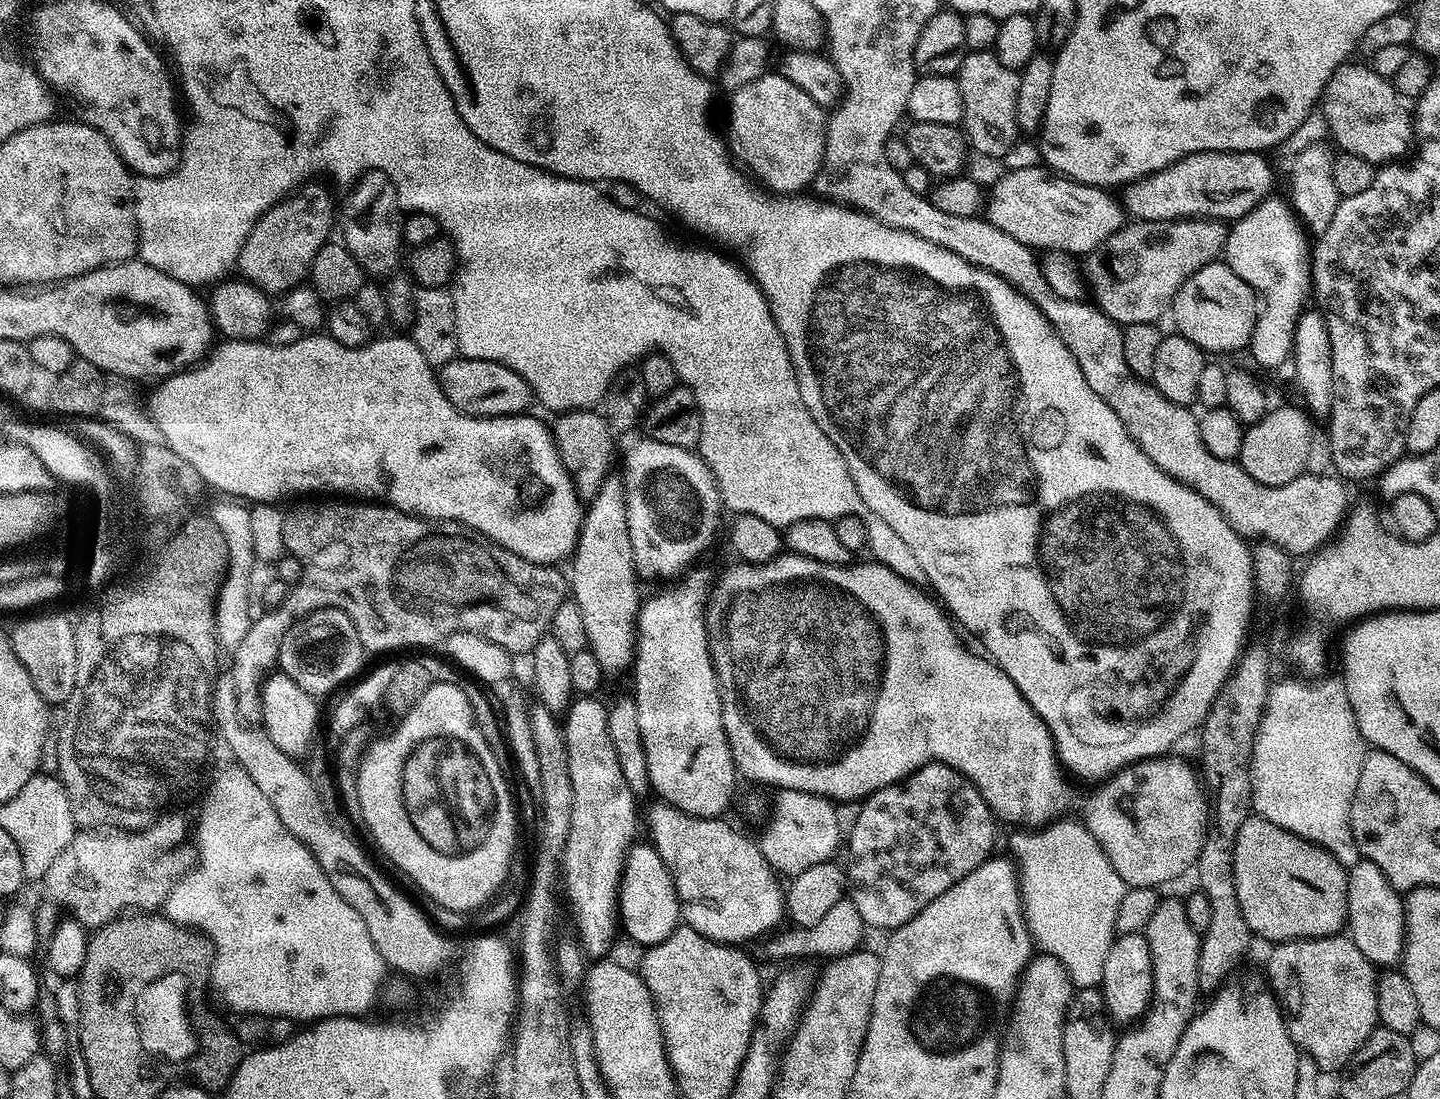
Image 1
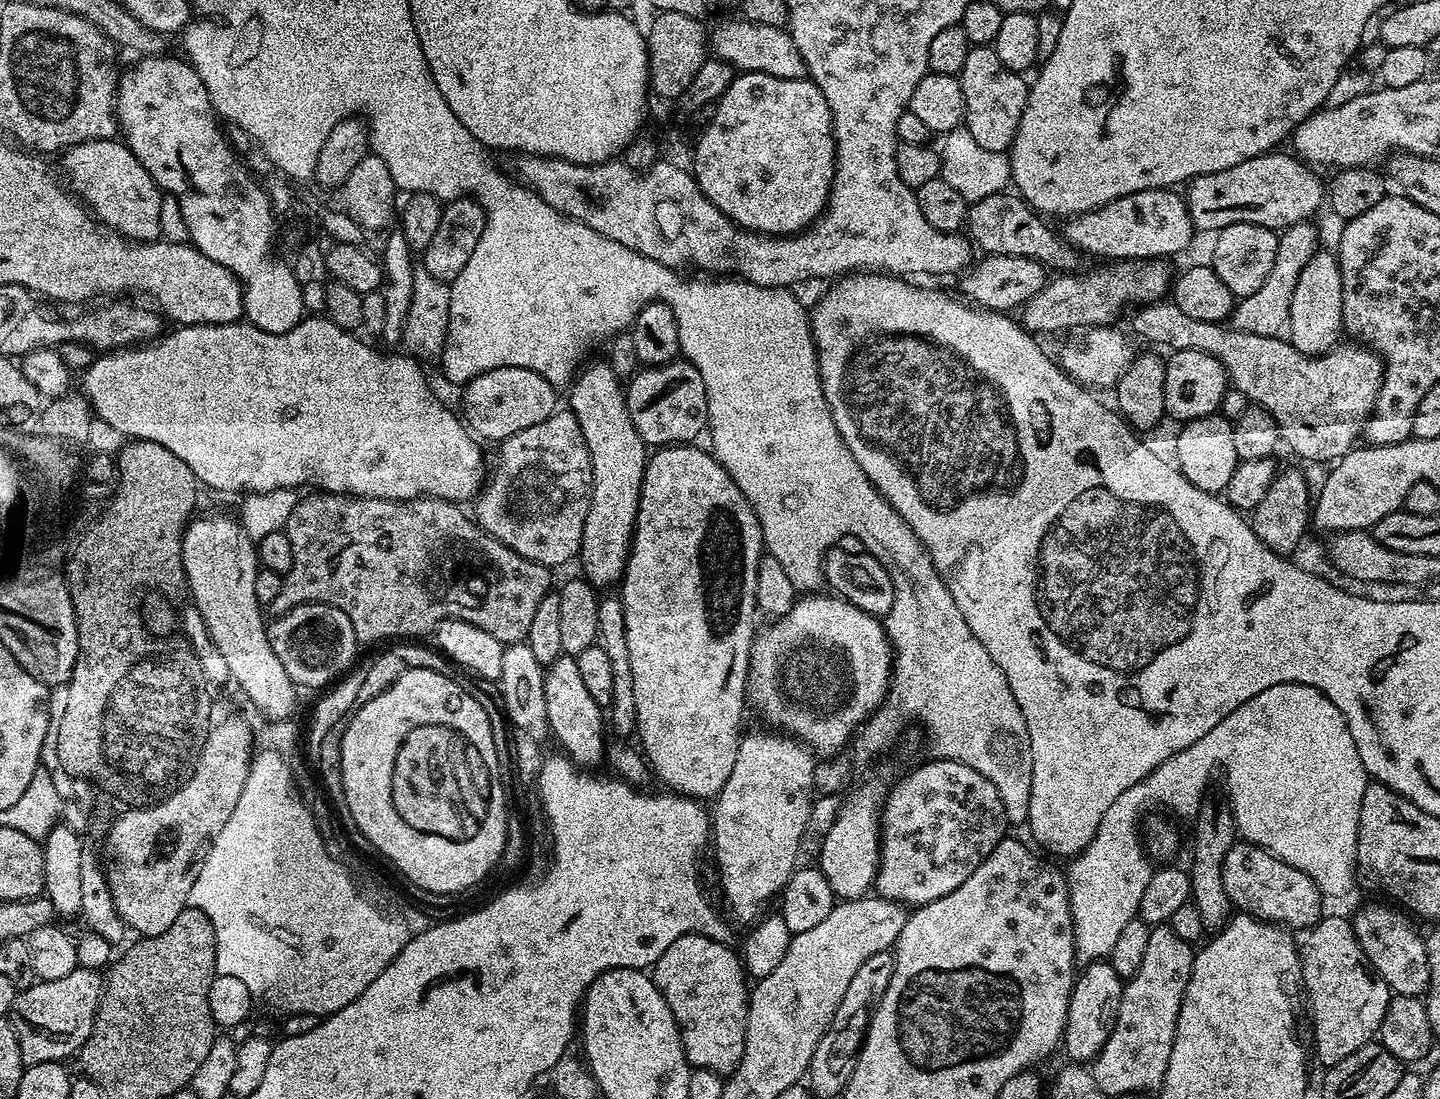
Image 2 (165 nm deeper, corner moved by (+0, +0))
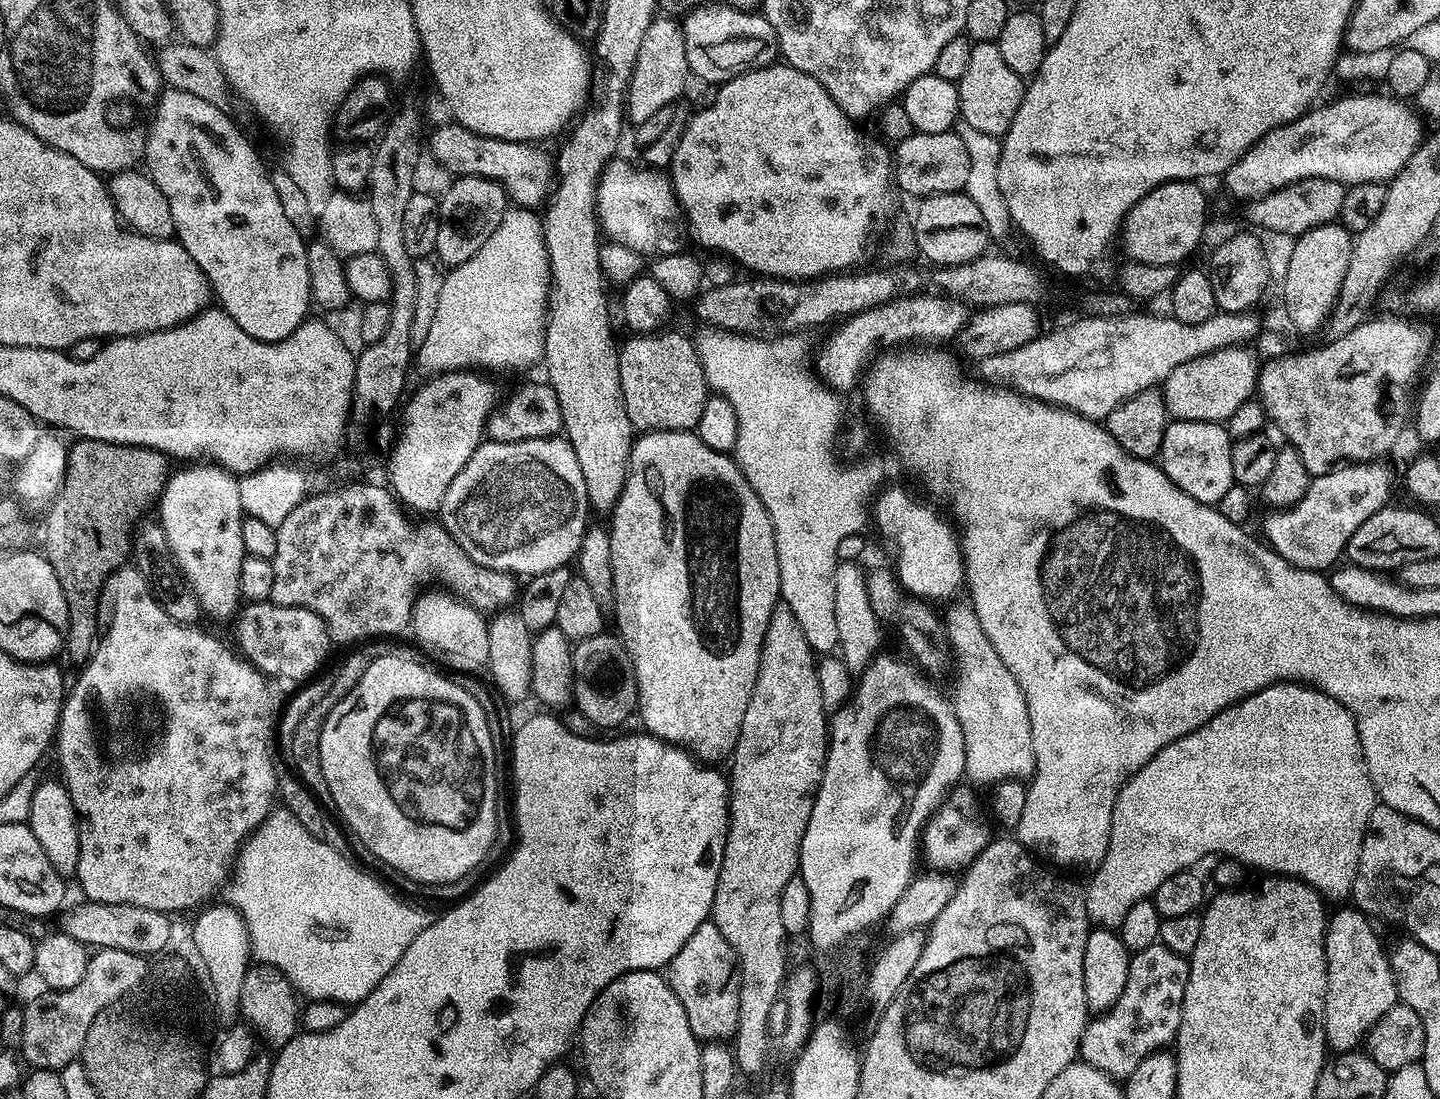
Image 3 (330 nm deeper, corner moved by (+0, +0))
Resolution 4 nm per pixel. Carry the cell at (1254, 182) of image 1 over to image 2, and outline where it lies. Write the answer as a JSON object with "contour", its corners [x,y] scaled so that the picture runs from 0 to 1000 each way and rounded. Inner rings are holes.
{"contour":[[[892,136],[872,142],[854,155],[831,160],[824,168],[824,181],[828,208],[844,213],[858,204],[873,204],[891,209],[906,203],[921,182],[921,167],[914,161],[915,154]]]}

